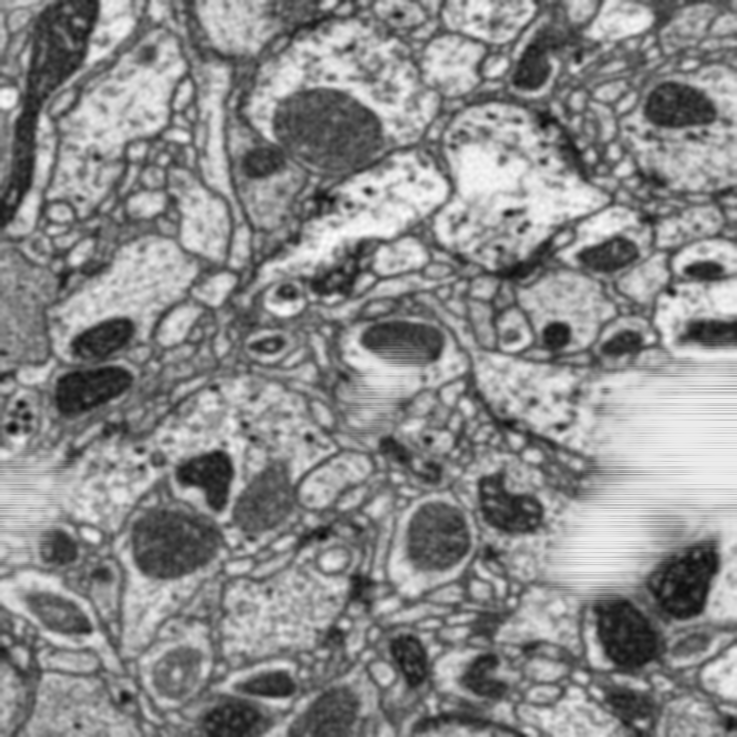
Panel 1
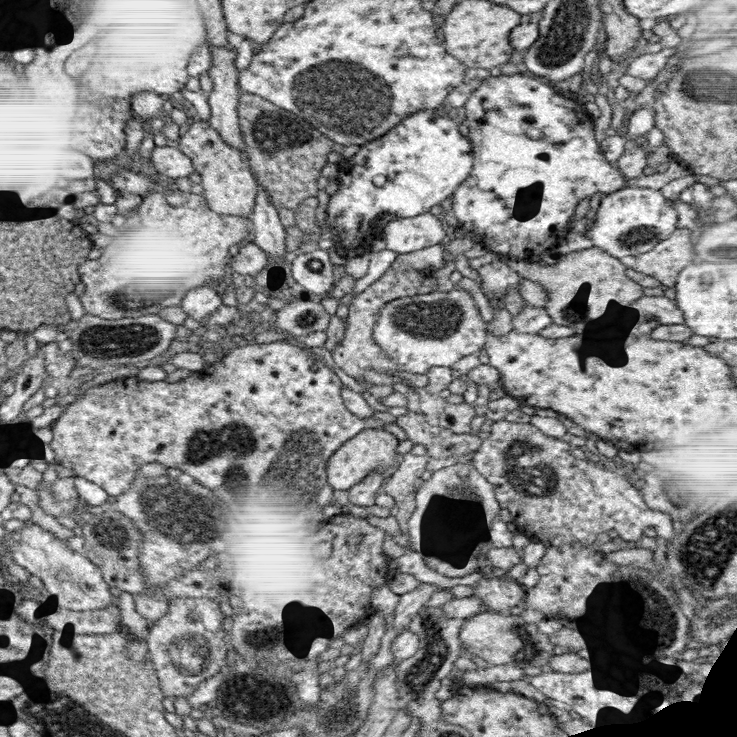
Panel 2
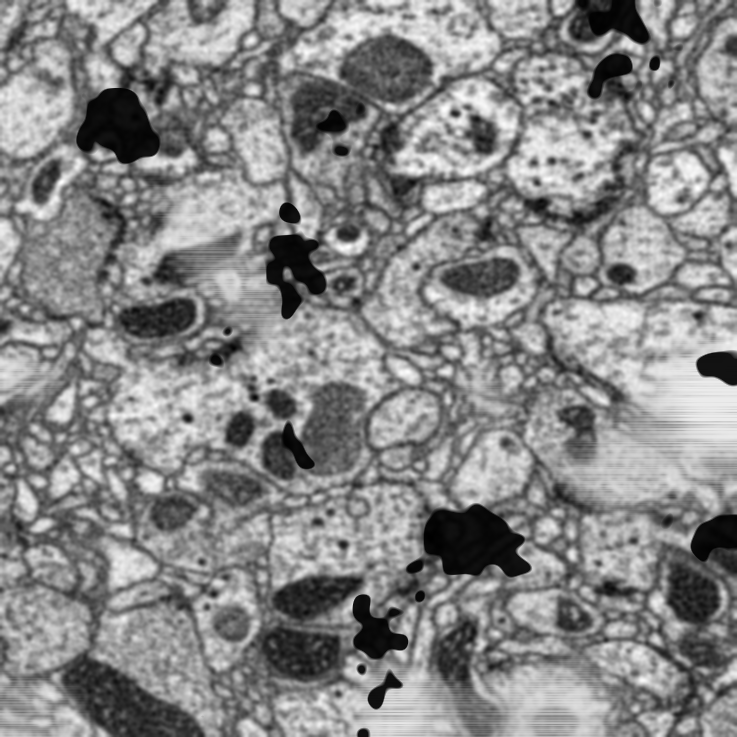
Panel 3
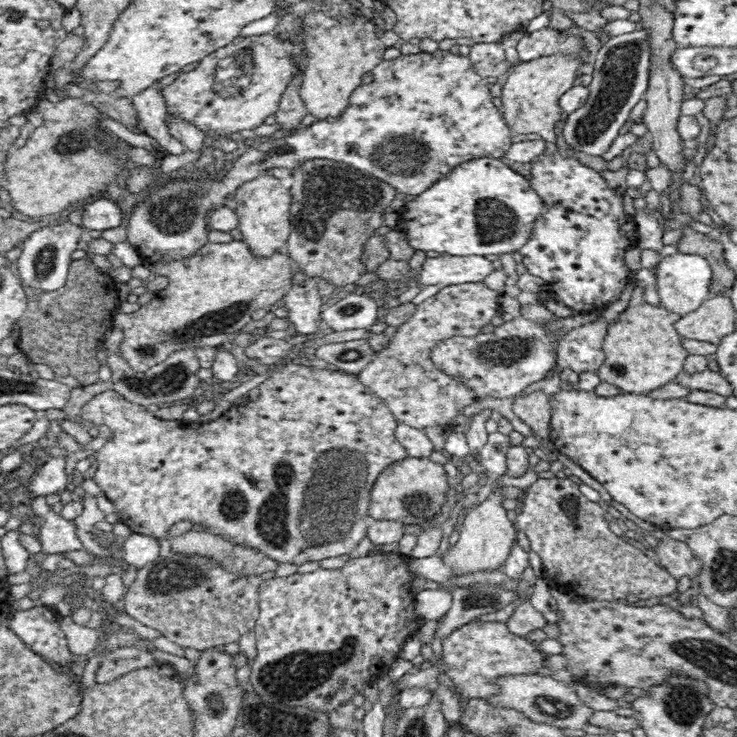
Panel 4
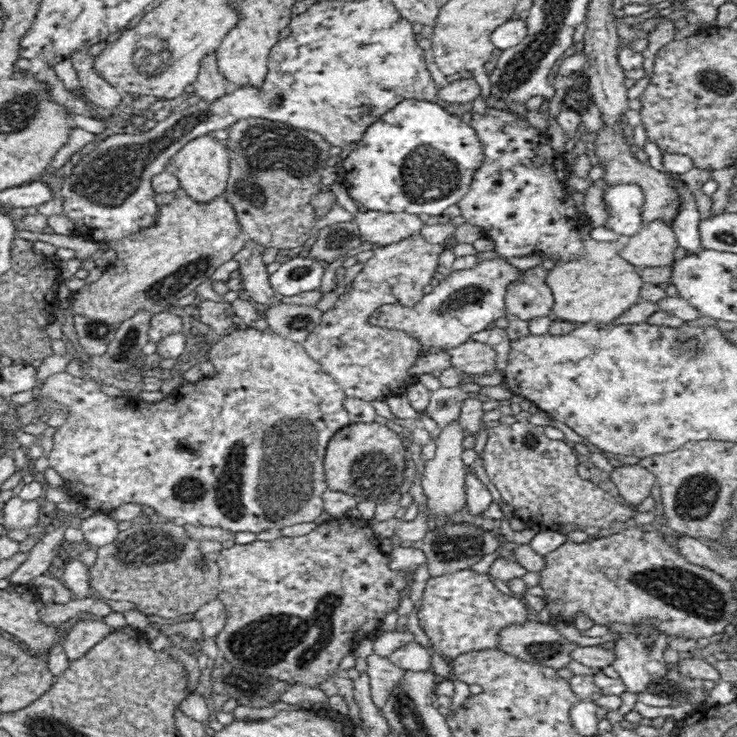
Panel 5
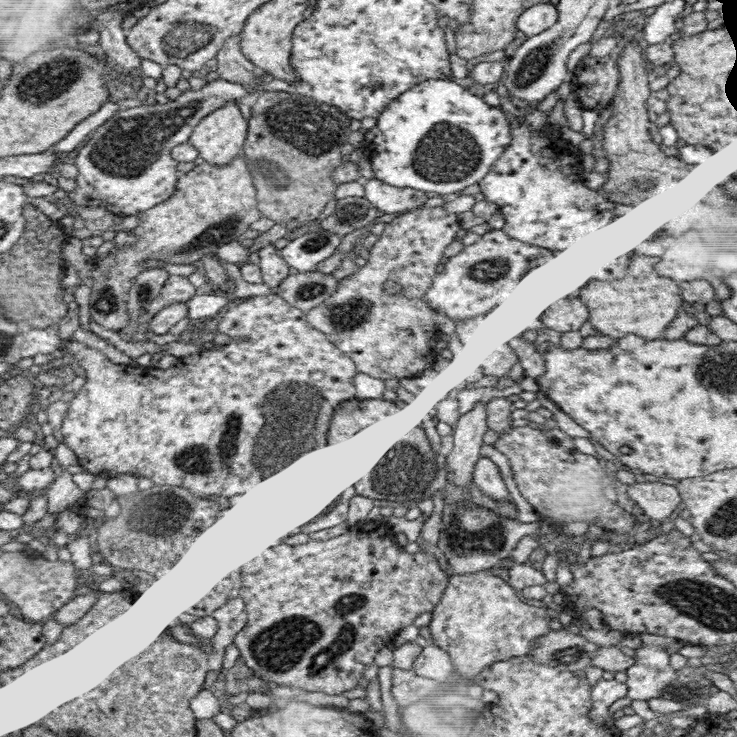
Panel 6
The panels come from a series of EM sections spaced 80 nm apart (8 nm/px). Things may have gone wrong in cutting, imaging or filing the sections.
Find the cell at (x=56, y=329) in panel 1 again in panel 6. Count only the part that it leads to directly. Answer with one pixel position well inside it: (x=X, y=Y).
(x=211, y=206)

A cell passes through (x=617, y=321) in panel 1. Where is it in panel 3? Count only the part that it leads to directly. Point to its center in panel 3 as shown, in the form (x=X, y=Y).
(x=691, y=276)

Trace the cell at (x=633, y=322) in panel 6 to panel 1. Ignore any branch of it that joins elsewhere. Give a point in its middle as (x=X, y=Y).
(x=566, y=309)

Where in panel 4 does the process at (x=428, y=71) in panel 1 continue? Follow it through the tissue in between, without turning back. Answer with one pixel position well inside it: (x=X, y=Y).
(x=530, y=96)

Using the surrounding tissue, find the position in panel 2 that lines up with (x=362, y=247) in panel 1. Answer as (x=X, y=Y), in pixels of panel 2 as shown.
(x=380, y=222)

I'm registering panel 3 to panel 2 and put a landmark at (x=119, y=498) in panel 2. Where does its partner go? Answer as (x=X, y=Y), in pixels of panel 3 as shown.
(x=175, y=479)

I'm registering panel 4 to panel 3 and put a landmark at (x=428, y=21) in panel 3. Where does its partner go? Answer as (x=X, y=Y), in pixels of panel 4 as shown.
(x=444, y=113)

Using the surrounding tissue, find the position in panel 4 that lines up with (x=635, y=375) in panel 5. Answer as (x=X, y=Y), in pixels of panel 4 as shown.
(x=672, y=448)

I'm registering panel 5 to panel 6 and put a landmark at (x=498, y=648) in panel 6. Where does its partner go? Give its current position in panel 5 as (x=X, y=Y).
(x=481, y=641)

